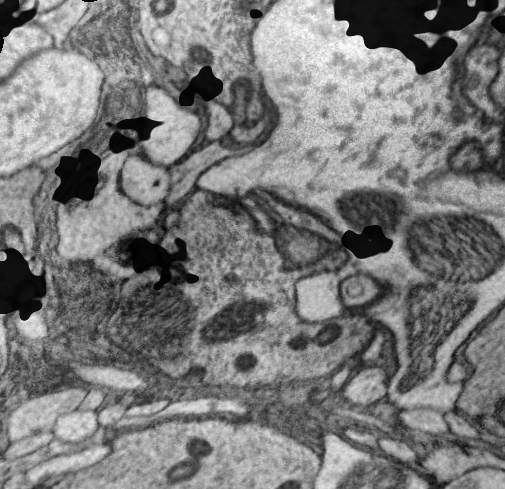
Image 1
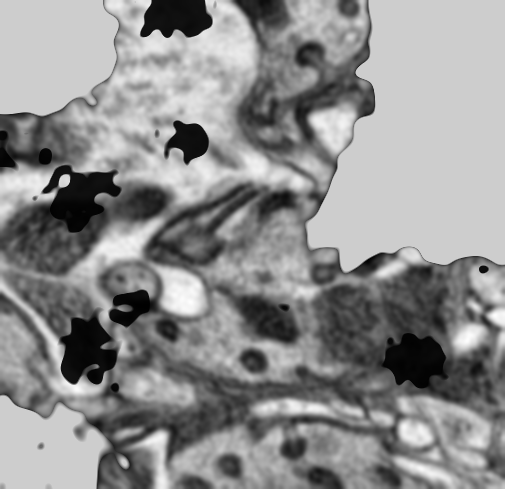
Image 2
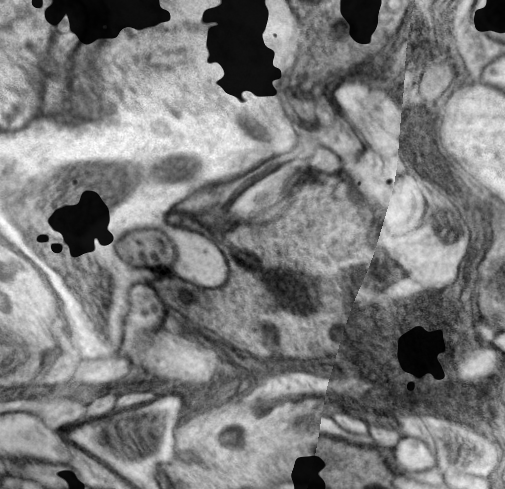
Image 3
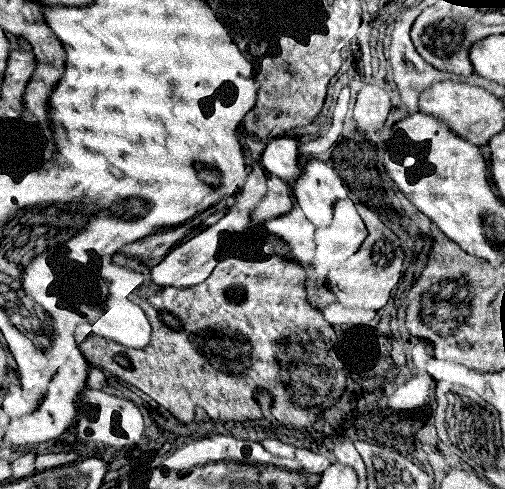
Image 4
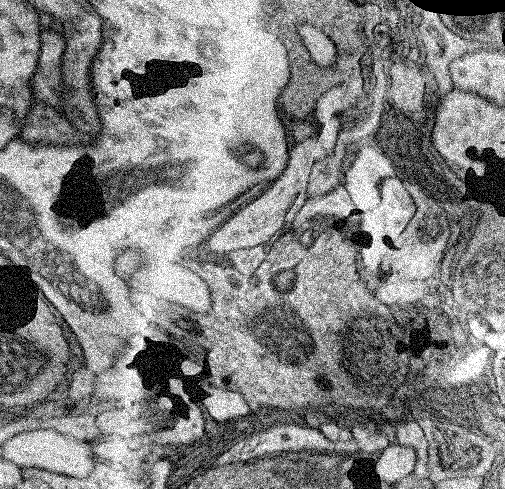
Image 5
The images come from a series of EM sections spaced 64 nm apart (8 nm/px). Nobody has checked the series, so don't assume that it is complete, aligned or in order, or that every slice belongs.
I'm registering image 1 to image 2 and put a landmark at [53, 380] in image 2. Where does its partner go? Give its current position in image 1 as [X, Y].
[441, 390]

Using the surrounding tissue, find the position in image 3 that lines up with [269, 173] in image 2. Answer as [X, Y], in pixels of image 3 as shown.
[294, 147]

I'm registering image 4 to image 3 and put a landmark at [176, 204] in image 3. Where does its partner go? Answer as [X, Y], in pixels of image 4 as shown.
[120, 246]

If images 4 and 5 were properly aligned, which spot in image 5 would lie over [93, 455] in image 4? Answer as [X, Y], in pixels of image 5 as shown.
[167, 423]

